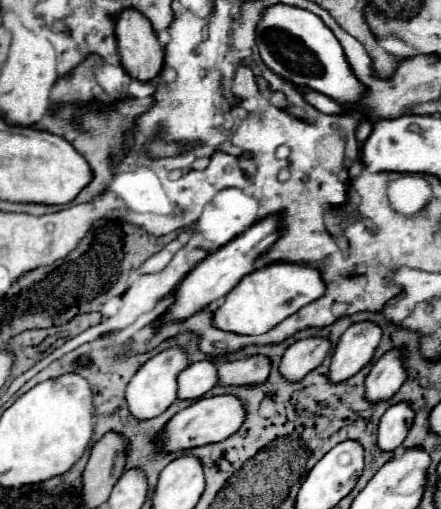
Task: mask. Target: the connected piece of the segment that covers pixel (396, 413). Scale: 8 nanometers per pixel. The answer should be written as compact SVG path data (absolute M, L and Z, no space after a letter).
M409 402L393 404L381 418L377 444L381 450L397 450L413 424L413 406Z

